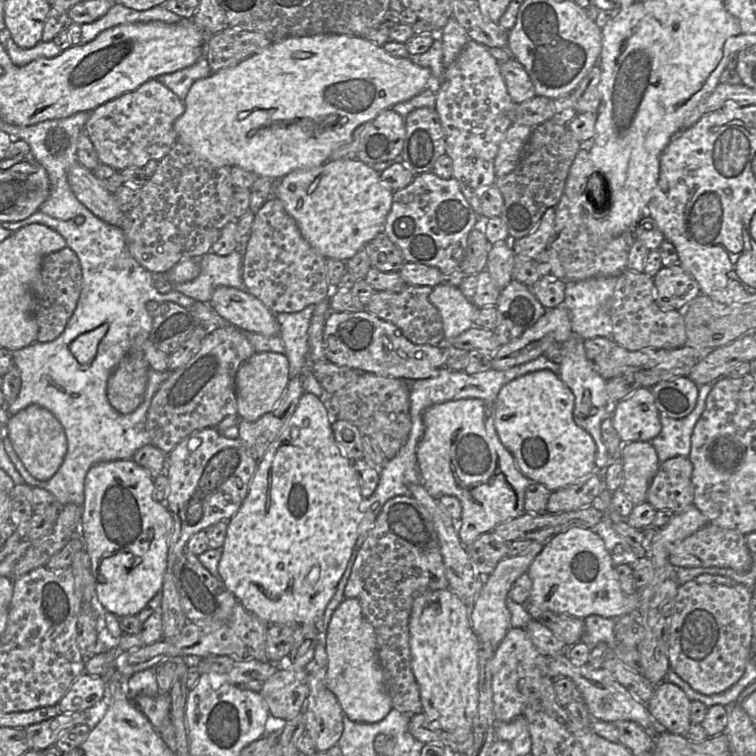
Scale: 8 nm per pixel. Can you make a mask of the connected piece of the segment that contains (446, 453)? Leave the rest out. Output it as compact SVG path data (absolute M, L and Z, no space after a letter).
M466 398L435 404L423 413L424 434L417 447L417 459L421 480L434 497L444 495L457 497L462 505L459 537L465 547L482 534L506 521L525 513L525 492L531 482L518 468L512 453L501 442L496 428L494 403L481 398Z

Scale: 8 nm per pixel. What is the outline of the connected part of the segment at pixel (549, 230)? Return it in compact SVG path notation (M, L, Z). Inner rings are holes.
M555 207L548 208L543 214L537 229L520 239L510 240L510 246L516 255L534 260L548 248L554 231Z

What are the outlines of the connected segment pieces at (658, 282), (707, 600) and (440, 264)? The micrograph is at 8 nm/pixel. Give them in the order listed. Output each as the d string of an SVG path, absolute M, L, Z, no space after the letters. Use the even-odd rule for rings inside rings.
M679 263L663 266L653 280L656 303L665 311L683 311L701 293L697 281Z
M690 580L679 585L674 605L674 612L670 621L668 659L670 668L696 692L703 695L722 693L733 686L744 674L747 662L752 658L752 623L750 617L751 599L752 591L746 586L738 583L733 586L726 586L721 584L699 584L695 580Z
M432 172L422 173L414 177L407 187L393 192L392 206L387 215L384 232L403 253L406 262L435 267L443 274L459 269L464 260L468 235L473 228L480 226L479 216L467 202L460 185L453 177L445 180Z

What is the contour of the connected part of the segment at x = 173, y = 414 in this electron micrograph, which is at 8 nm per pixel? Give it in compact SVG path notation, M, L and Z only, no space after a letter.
M234 325L215 329L205 337L200 350L188 363L170 371L169 377L152 398L147 413L146 428L152 445L169 453L191 433L216 427L227 416L237 415L236 374L240 366L256 353L244 331Z

